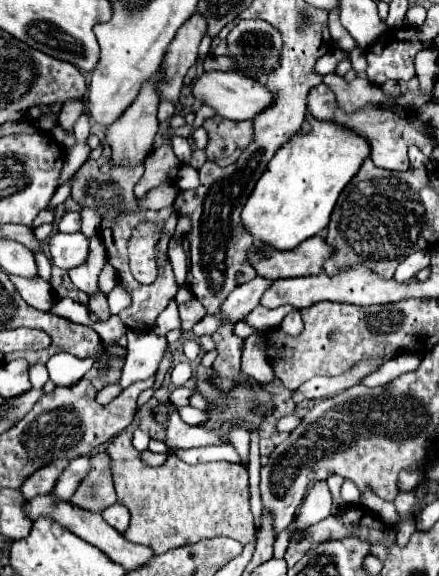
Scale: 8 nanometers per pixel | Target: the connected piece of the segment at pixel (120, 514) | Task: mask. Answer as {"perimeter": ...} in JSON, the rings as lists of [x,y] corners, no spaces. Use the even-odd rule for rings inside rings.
{"perimeter":[[[114,504],[114,506],[106,508],[106,512],[102,512],[102,518],[104,518],[112,528],[116,528],[118,532],[126,532],[128,522],[130,522],[130,514],[128,514],[128,510],[126,510],[122,504]]]}

